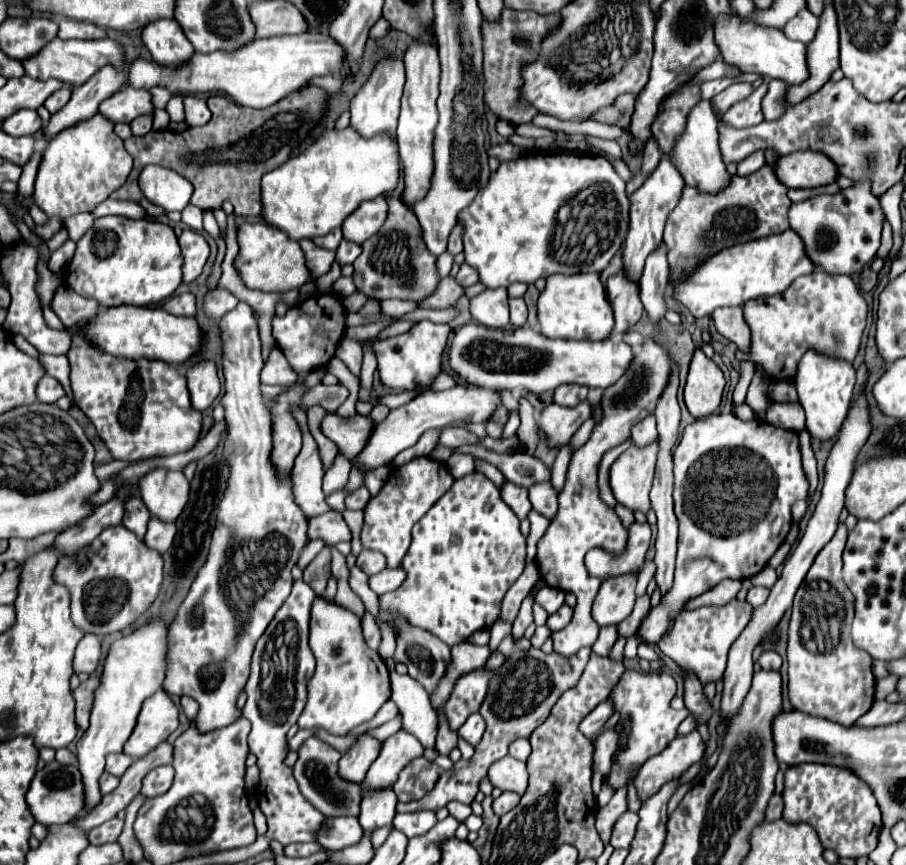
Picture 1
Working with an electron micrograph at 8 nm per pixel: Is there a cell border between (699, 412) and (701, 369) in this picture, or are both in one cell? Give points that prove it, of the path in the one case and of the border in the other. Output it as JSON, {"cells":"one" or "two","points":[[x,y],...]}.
{"cells":"one","points":[[701,391]]}

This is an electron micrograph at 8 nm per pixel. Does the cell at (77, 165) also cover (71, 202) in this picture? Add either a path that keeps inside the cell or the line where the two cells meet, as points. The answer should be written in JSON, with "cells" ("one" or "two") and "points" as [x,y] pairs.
{"cells":"one","points":[[66,187]]}

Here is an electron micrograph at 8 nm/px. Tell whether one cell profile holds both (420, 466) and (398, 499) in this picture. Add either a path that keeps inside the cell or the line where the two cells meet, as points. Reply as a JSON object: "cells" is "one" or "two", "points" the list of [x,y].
{"cells":"one","points":[[397,494]]}

